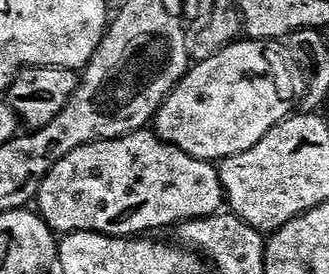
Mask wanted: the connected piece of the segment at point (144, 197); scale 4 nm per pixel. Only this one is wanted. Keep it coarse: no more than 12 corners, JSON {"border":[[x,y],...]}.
{"border":[[150,129],[78,146],[37,191],[56,235],[178,227],[169,172],[216,163]]}

